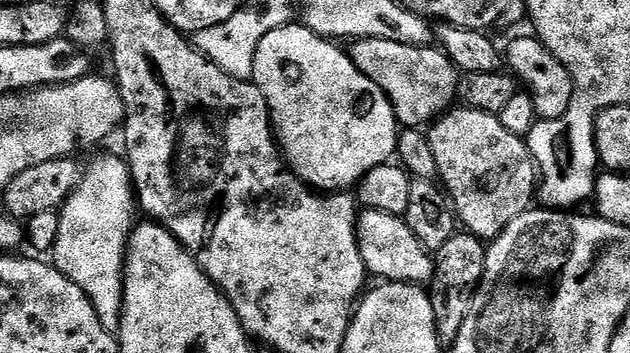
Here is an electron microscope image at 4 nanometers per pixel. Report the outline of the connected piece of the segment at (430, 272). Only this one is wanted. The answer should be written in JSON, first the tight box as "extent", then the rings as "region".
{"extent":[356,209,435,285],"region":[[[376,209],[363,210],[357,216],[356,239],[364,268],[371,276],[374,274],[384,281],[403,281],[419,285],[433,280],[435,260],[412,234],[403,218],[391,213],[378,212]]]}

